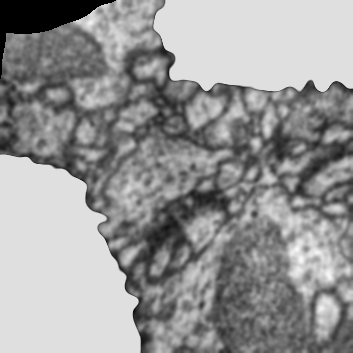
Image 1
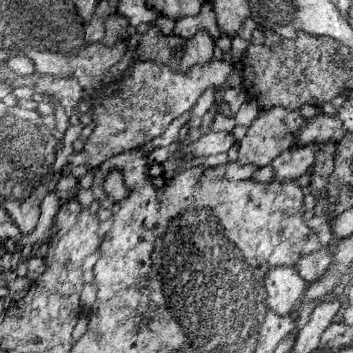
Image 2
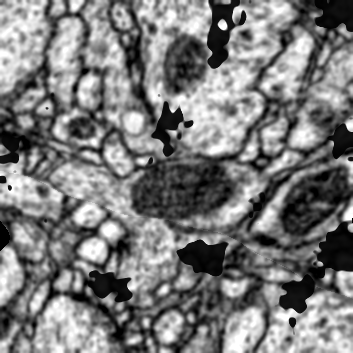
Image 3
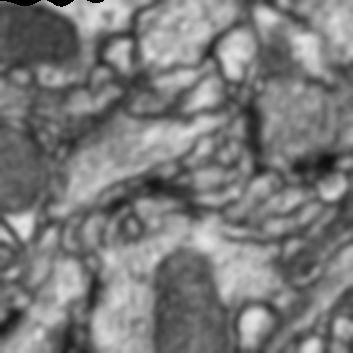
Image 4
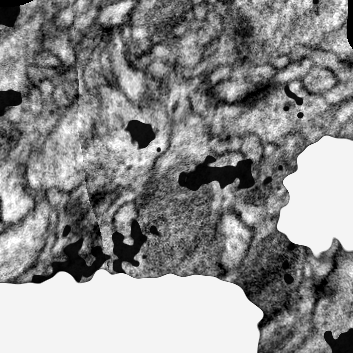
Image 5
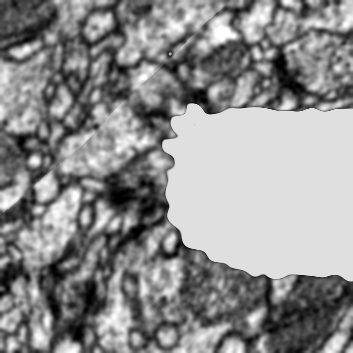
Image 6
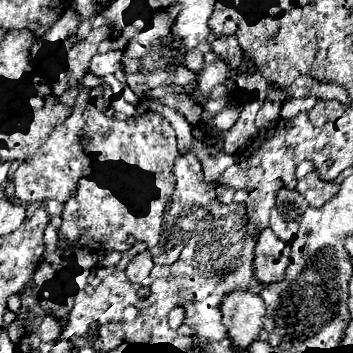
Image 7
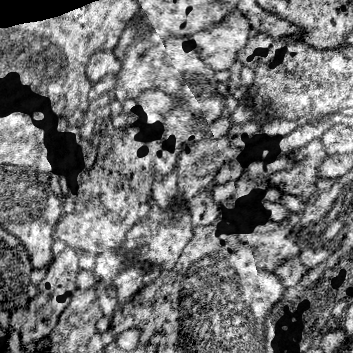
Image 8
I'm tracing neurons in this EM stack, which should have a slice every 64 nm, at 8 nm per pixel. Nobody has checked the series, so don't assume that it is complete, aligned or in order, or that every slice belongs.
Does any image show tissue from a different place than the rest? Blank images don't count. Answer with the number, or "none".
3

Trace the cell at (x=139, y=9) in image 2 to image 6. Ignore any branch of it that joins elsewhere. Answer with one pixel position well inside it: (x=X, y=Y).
(x=100, y=23)

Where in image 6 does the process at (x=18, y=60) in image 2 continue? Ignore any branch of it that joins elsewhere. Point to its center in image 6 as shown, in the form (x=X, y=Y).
(x=22, y=51)

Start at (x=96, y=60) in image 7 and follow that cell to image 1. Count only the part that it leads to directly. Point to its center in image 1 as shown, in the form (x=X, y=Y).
(x=203, y=109)

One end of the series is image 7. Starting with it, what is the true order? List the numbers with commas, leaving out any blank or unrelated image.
7, 5, 6, 8, 1, 4, 2

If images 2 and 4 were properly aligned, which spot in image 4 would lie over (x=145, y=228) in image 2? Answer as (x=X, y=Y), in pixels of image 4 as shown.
(x=134, y=280)

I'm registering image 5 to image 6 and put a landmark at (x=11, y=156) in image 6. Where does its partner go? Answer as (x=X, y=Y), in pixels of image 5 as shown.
(x=8, y=129)

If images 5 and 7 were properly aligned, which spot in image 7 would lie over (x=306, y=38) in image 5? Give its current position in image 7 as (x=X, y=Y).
(x=312, y=67)

